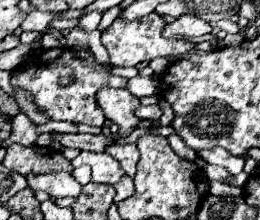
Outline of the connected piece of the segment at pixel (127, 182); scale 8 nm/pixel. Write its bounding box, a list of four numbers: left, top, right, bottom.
[115,176,133,202]

